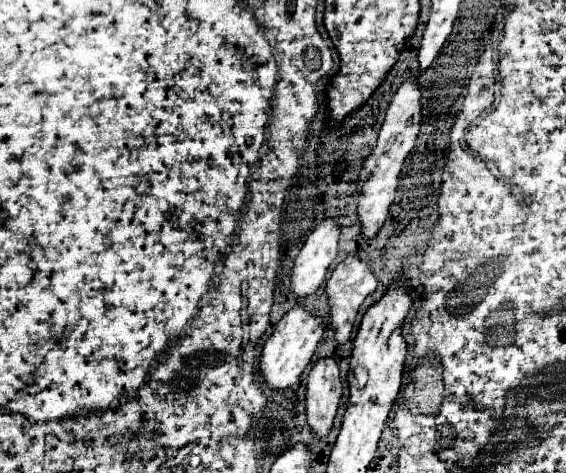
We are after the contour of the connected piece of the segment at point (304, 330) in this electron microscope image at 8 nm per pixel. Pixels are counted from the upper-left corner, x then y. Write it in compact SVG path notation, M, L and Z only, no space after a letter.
M294 307L290 309L274 327L274 333L266 339L262 355L260 355L260 375L264 377L266 385L274 391L292 387L298 383L300 375L312 361L312 355L324 335L324 325L322 319L310 315L304 307Z

